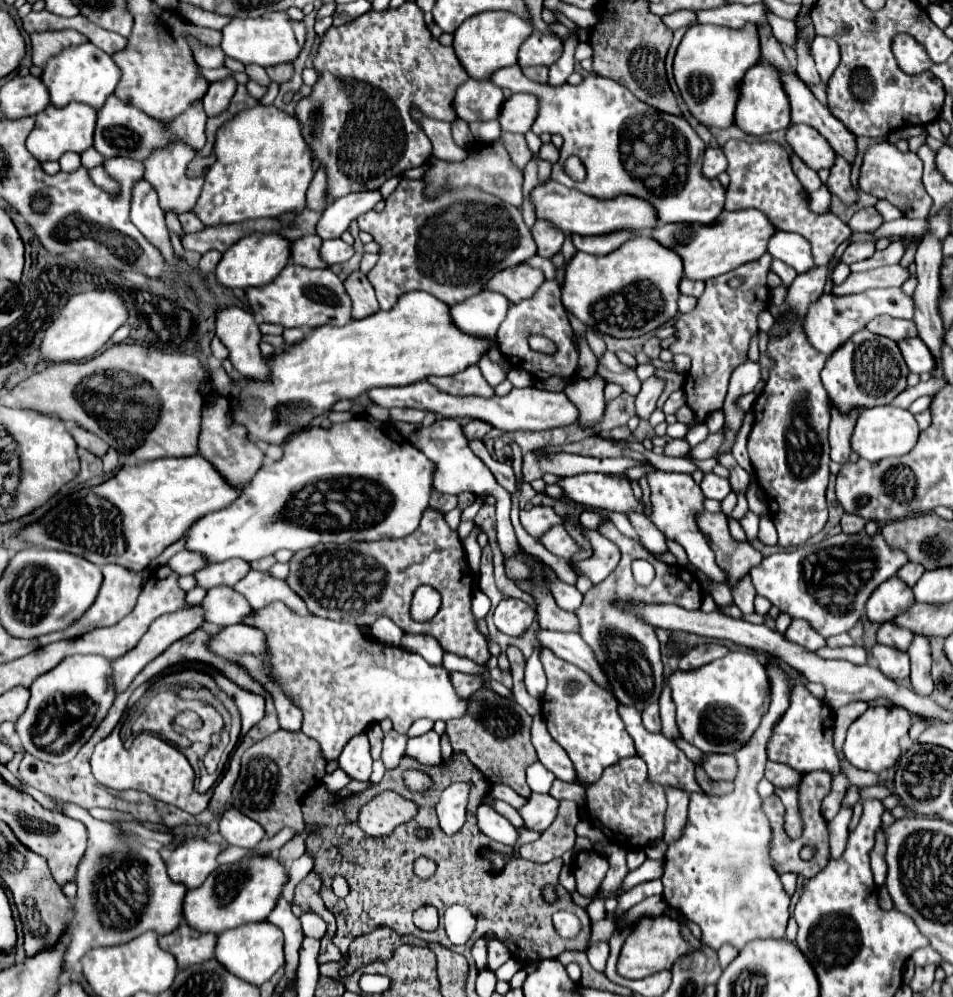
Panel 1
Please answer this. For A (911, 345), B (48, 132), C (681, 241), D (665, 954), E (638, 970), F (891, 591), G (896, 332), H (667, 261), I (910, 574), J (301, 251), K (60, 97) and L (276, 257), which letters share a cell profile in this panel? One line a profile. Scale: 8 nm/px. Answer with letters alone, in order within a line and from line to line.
A
B
C
D E
F
G
H
I
J
K
L

